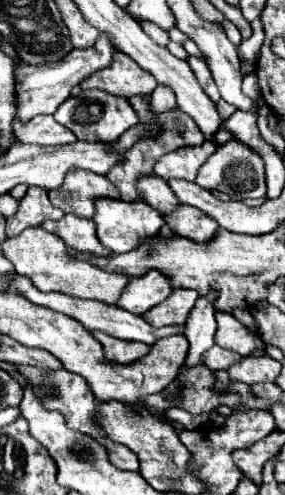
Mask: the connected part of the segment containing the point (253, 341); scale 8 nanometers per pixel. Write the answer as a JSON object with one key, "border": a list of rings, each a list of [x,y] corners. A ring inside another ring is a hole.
{"border":[[[216,312],[216,320],[218,320],[218,330],[216,330],[216,344],[228,350],[238,352],[240,356],[248,356],[254,350],[264,350],[264,342],[260,342],[260,338],[248,330],[242,322],[238,322],[234,316],[230,316],[230,312]]]}

